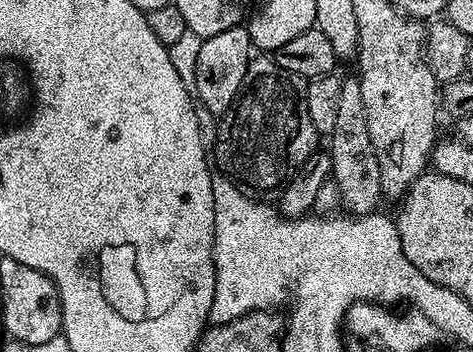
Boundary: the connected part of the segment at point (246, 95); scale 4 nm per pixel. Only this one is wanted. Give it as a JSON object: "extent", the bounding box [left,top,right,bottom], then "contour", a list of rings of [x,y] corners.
{"extent":[211,55,319,197],"contour":[[[257,55],[250,60],[232,107],[220,118],[211,153],[216,168],[228,181],[235,183],[243,195],[257,197],[265,195],[261,193],[276,194],[288,185],[310,164],[317,140],[319,134],[311,115],[307,115],[302,82],[268,56]]]}

